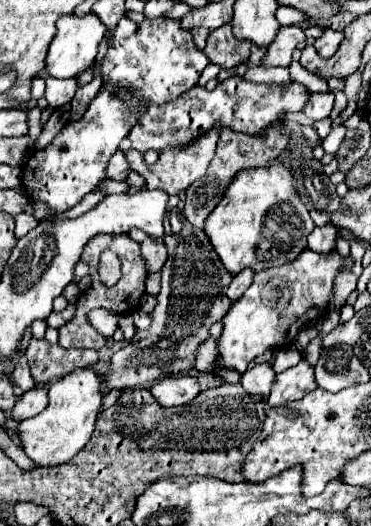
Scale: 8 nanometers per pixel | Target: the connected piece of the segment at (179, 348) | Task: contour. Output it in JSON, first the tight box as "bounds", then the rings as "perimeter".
{"bounds":[103,220,233,392],"perimeter":[[[185,220],[179,234],[165,234],[163,240],[169,256],[161,270],[163,284],[157,294],[157,306],[151,314],[151,326],[147,330],[137,330],[133,342],[113,354],[113,374],[109,372],[105,376],[103,392],[109,392],[111,388],[139,388],[145,382],[181,376],[193,370],[197,348],[211,338],[211,324],[221,322],[231,306],[225,292],[233,280],[233,274],[223,268],[211,240],[203,230],[193,230]]]}

